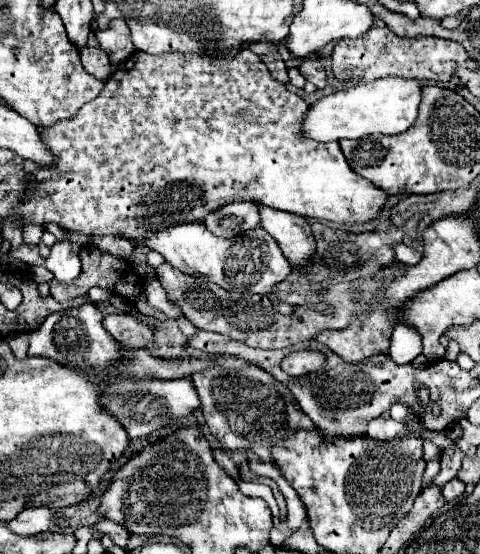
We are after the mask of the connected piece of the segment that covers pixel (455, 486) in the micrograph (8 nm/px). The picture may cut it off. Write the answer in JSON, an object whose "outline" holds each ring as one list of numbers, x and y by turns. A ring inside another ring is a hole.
{"outline":[[452,478,452,480,442,488,442,496,444,496,446,500,458,498,458,496,462,496,462,492,464,492,464,484,462,484,458,478]]}

